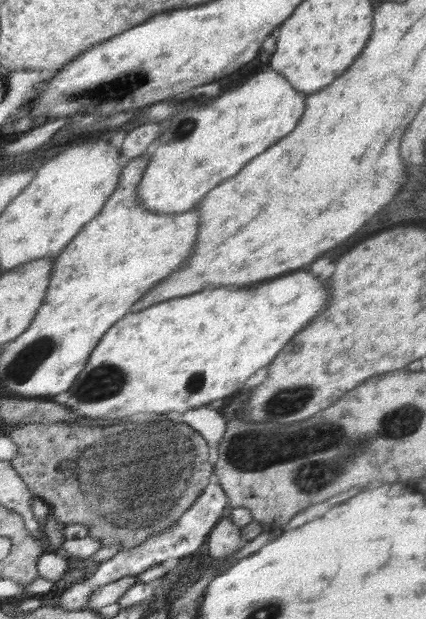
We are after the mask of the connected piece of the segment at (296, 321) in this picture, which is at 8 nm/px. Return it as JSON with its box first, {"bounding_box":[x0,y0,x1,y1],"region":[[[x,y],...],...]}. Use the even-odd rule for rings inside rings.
{"bounding_box":[61,271,328,419],"region":[[[296,271],[292,275],[262,283],[258,289],[252,287],[230,291],[226,287],[218,287],[158,303],[136,315],[130,311],[130,315],[126,315],[118,327],[113,326],[114,331],[110,331],[110,335],[107,331],[98,342],[85,369],[68,390],[70,397],[61,405],[74,410],[81,417],[126,419],[142,411],[152,411],[153,414],[178,411],[182,414],[192,407],[232,395],[258,369],[270,365],[288,341],[328,307],[328,295],[326,281],[320,281],[308,271]]]}

